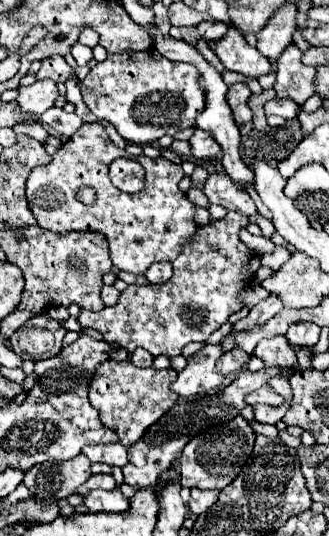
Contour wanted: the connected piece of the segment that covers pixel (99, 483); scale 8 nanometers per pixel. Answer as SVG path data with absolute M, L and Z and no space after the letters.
M97 473L97 475L91 475L91 477L77 489L77 493L79 493L79 495L85 495L85 493L89 493L89 491L93 491L93 489L111 491L111 489L115 489L115 487L117 487L117 483L115 483L115 479L113 479L111 473Z

